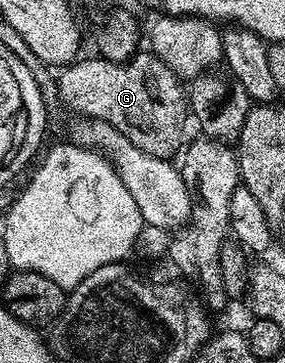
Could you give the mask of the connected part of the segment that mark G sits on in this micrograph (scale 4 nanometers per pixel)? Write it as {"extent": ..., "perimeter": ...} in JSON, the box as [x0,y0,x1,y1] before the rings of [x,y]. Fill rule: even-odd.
{"extent":[59,53,190,157],"perimeter":[[[137,53],[123,63],[95,58],[73,61],[59,72],[61,101],[73,107],[77,116],[101,119],[114,125],[114,129],[118,129],[122,137],[130,137],[138,149],[151,155],[172,157],[184,115],[186,119],[190,111],[180,76],[151,53]]]}

